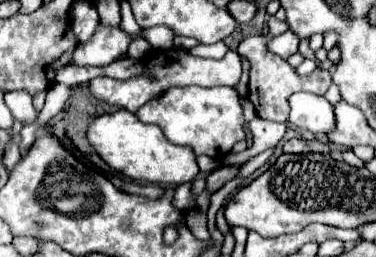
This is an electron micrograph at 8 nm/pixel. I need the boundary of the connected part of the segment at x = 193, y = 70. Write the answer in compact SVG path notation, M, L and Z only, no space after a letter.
M170 48L170 50L152 50L140 62L144 64L144 72L134 78L128 78L128 80L94 78L94 80L90 80L92 96L96 96L98 100L102 100L106 104L120 106L128 112L136 112L142 104L160 98L164 94L164 88L174 88L174 86L180 86L180 88L184 88L184 86L204 86L204 88L236 86L240 80L240 74L242 74L242 62L236 52L228 52L224 58L212 60L212 58L192 56L188 50Z

